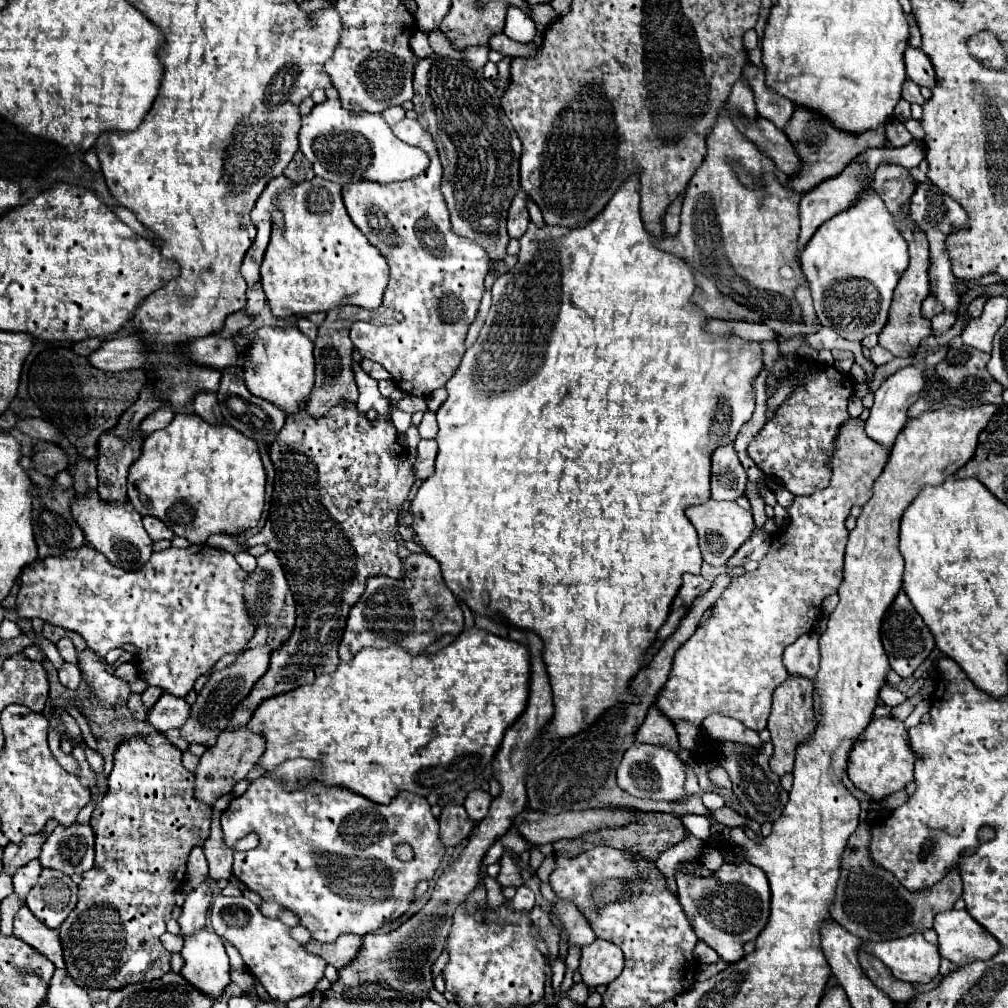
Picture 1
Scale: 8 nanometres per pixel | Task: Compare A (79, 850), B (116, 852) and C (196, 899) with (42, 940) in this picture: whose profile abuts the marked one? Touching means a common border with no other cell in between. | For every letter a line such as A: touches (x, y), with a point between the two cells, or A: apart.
A: apart
B: touches (61, 948)
C: apart

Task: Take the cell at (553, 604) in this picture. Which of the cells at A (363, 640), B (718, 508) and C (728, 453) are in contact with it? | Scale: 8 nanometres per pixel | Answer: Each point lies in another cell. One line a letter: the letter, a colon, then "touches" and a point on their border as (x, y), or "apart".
A: touches (442, 574)
B: touches (694, 526)
C: touches (711, 465)

